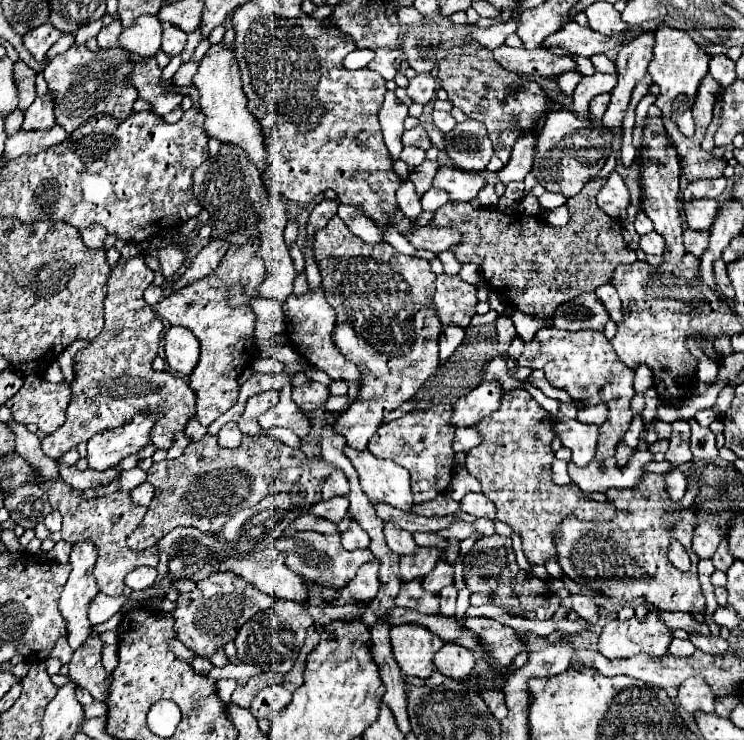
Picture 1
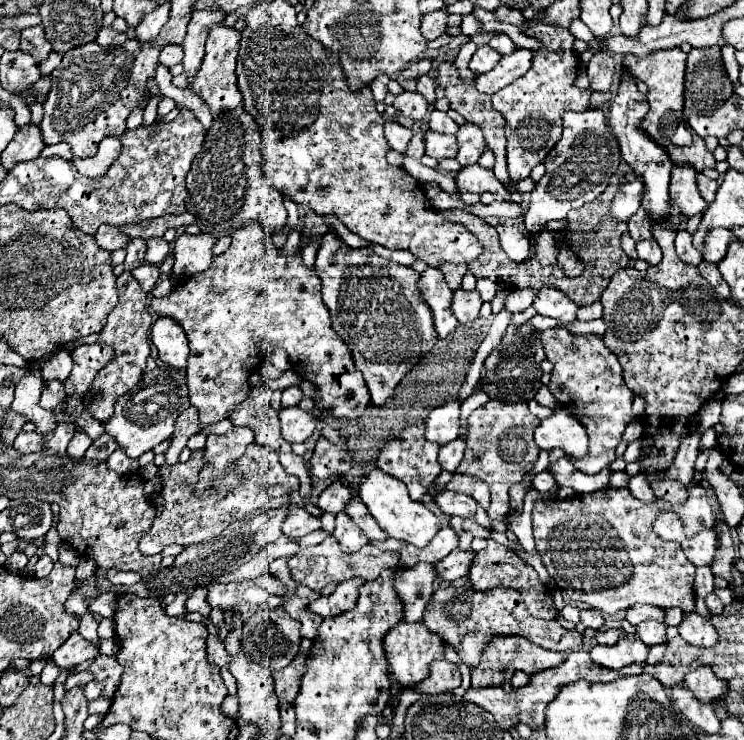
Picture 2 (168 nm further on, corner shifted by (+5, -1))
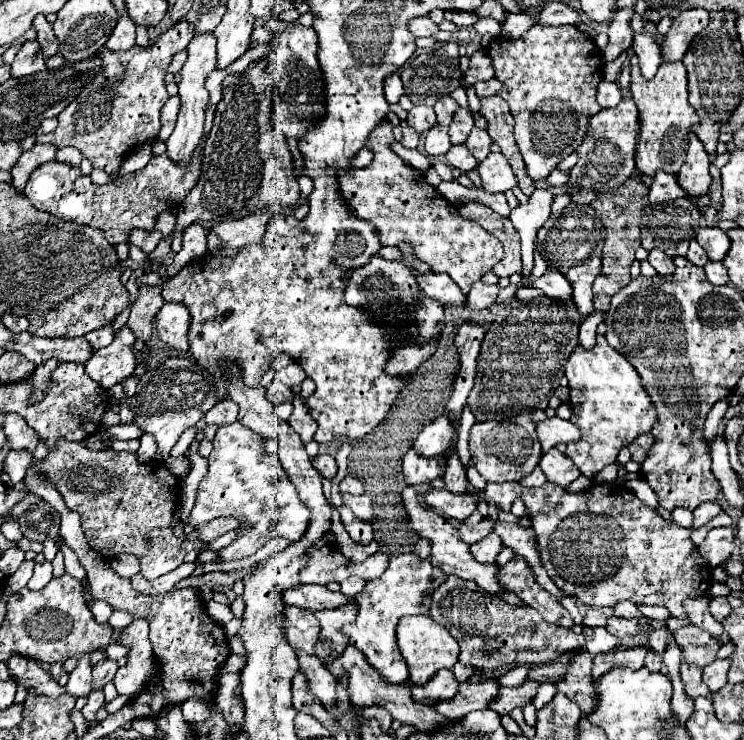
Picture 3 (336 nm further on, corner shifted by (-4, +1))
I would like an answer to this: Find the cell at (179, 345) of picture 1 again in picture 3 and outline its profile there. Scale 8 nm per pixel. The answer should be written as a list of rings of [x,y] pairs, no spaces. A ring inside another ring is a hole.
[[[164,304],[156,314],[156,330],[160,334],[160,340],[180,354],[186,354],[190,350],[188,328],[190,316],[184,304]]]

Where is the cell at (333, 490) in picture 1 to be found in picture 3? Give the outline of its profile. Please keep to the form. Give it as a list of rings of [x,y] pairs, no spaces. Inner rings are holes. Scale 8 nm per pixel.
[[[346,476],[342,482],[340,482],[340,492],[350,492],[350,494],[364,494],[364,486],[360,480],[352,478],[352,476]]]

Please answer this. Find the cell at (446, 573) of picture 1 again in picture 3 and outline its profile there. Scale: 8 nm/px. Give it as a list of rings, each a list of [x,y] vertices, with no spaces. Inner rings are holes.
[[[492,532],[490,536],[478,540],[476,544],[470,546],[470,554],[476,556],[476,560],[480,560],[482,564],[494,564],[496,562],[496,554],[500,552],[502,548],[502,542],[500,538]]]

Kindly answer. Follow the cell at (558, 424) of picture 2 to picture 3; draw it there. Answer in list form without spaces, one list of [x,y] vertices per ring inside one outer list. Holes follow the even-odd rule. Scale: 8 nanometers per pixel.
[[[558,416],[546,418],[542,422],[536,424],[536,432],[538,432],[538,440],[542,444],[542,450],[550,450],[556,444],[570,444],[574,440],[578,440],[580,428],[572,422],[572,420],[562,420]]]

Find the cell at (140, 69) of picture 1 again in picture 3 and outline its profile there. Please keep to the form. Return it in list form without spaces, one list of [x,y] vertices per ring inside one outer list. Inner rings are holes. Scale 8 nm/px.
[[[172,96],[164,104],[164,108],[162,108],[162,128],[160,128],[158,140],[166,140],[172,134],[174,124],[176,124],[176,116],[178,116],[178,108],[180,108],[180,98],[178,96]]]

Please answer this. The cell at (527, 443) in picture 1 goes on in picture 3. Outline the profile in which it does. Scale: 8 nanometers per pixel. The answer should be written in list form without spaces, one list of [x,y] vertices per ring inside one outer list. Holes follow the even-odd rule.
[[[516,416],[502,422],[476,422],[470,430],[470,454],[476,470],[486,482],[522,480],[522,476],[528,476],[538,466],[542,456],[542,448],[536,436],[536,420],[532,416]]]

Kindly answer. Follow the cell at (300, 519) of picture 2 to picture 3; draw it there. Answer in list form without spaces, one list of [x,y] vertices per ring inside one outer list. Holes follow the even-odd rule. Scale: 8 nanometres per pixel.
[[[234,422],[220,426],[212,444],[214,450],[208,456],[208,472],[198,486],[188,524],[200,524],[218,516],[240,516],[242,526],[252,524],[248,530],[242,530],[230,546],[220,550],[222,560],[246,558],[276,536],[284,536],[290,542],[300,540],[310,522],[310,510],[300,502],[278,456],[262,452],[262,436],[244,424]]]

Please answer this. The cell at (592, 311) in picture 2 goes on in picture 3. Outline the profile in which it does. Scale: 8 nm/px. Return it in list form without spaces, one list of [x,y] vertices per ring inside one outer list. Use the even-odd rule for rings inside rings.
[[[592,312],[588,318],[584,318],[584,322],[580,324],[580,332],[578,332],[578,342],[584,348],[592,348],[594,346],[594,338],[596,338],[596,326],[604,320],[604,312]]]

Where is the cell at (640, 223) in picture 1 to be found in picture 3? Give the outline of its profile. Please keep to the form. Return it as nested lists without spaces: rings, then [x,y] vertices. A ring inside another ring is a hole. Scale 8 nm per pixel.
[[[690,196],[678,198],[674,202],[662,202],[662,204],[648,204],[642,210],[642,248],[652,250],[652,248],[662,248],[670,258],[674,256],[686,256],[688,252],[688,242],[696,234],[696,230],[702,224],[700,210],[696,206],[696,200]]]

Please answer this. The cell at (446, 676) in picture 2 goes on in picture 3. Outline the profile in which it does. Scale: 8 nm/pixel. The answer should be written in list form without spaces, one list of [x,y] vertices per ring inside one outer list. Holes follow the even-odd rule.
[[[452,670],[438,672],[438,676],[434,676],[434,680],[430,680],[430,684],[426,684],[422,688],[412,686],[412,698],[422,704],[436,704],[436,702],[452,698],[458,692],[458,686],[460,686],[460,682],[456,680]]]

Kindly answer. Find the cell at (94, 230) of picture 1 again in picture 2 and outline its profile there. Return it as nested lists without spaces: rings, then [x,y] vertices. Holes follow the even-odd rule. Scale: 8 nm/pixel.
[[[109,224],[99,226],[99,230],[95,234],[95,240],[97,240],[97,244],[103,250],[109,250],[109,252],[113,252],[117,248],[123,248],[125,250],[129,246],[129,242],[131,242],[131,238],[125,236],[119,226],[109,226]]]

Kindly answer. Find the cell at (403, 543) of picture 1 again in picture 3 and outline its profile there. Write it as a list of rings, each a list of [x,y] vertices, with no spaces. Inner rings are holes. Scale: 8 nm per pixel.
[[[342,494],[342,498],[344,498],[344,504],[348,508],[352,508],[358,518],[366,520],[366,522],[372,522],[374,508],[368,495],[354,496],[352,494]]]

